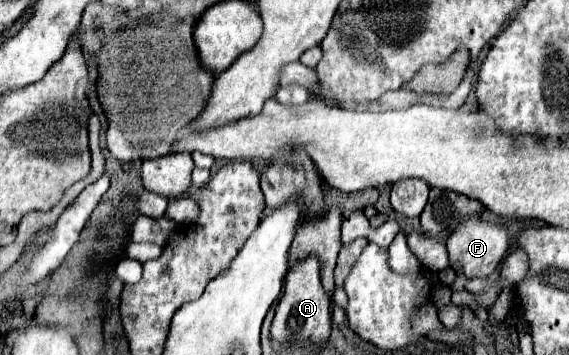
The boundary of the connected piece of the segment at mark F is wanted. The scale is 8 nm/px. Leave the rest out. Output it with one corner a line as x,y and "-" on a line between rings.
478,218
464,220
448,238
446,250
450,256
450,268
458,274
464,274
466,278
486,278
490,276
498,264
504,260
506,252
510,248
510,236
508,230
502,226
496,226
492,222
484,222

